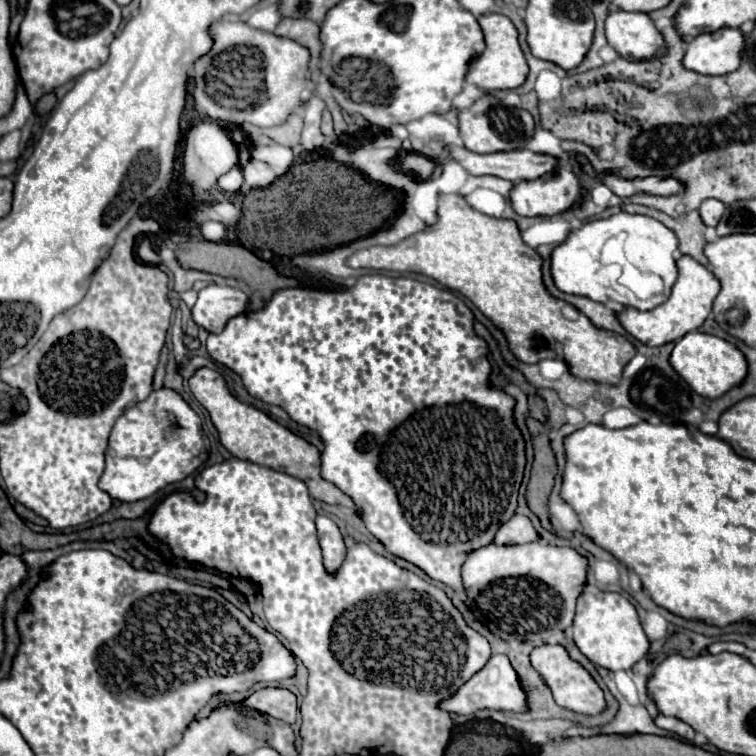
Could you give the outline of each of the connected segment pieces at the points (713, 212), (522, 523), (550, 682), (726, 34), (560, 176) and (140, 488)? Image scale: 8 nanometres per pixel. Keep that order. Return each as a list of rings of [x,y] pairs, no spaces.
[[[705,200],[699,208],[699,214],[705,226],[717,226],[723,212],[725,212],[725,206],[719,200]]]
[[[511,516],[505,524],[499,526],[493,544],[527,544],[537,542],[539,534],[533,528],[531,520],[525,516]]]
[[[543,644],[543,646],[535,648],[531,652],[531,662],[533,662],[533,668],[543,676],[545,684],[551,688],[559,706],[569,708],[573,712],[581,712],[581,714],[599,714],[605,708],[603,690],[595,684],[595,680],[589,676],[589,672],[581,664],[577,664],[569,658],[569,654],[563,646]]]
[[[733,28],[699,34],[685,46],[683,68],[703,76],[721,76],[739,68],[745,36]]]
[[[557,166],[537,180],[515,182],[509,192],[509,202],[519,216],[555,216],[571,208],[579,196],[579,178],[569,168]]]
[[[159,388],[143,402],[125,410],[115,422],[99,488],[115,500],[137,502],[193,474],[207,460],[207,454],[209,448],[201,432],[201,418],[175,390]]]

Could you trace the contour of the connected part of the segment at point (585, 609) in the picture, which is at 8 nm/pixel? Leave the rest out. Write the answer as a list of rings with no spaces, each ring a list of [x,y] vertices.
[[[583,592],[577,598],[573,642],[593,664],[611,672],[629,670],[649,650],[649,640],[641,628],[635,606],[617,592]]]

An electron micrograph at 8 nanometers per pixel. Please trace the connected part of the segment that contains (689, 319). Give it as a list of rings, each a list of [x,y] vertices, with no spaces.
[[[681,256],[675,264],[677,264],[677,280],[671,288],[669,298],[663,304],[645,312],[637,308],[621,308],[617,312],[619,324],[645,346],[663,346],[667,342],[679,340],[679,336],[685,336],[687,332],[697,330],[711,314],[713,300],[719,294],[719,282],[715,280],[715,276],[711,276],[711,272],[699,262],[695,262],[691,256]]]

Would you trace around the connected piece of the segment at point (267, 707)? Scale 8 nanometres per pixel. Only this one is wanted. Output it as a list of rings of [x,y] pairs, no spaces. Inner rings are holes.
[[[263,688],[259,692],[253,692],[243,704],[289,724],[295,722],[297,716],[297,700],[285,688]]]

